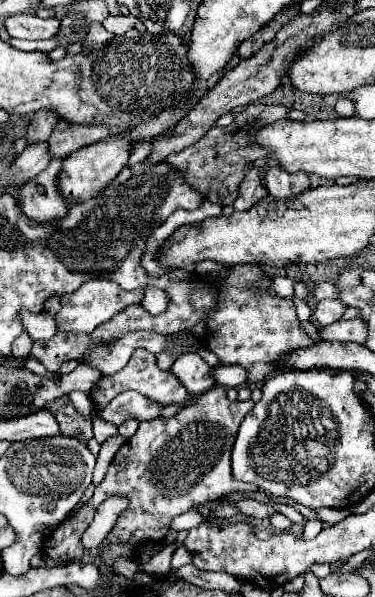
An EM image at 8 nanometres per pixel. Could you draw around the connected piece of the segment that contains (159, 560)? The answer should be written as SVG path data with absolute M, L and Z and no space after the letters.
M163 548L163 552L153 556L145 564L145 572L151 574L151 576L167 576L169 574L169 558L171 558L171 550Z

